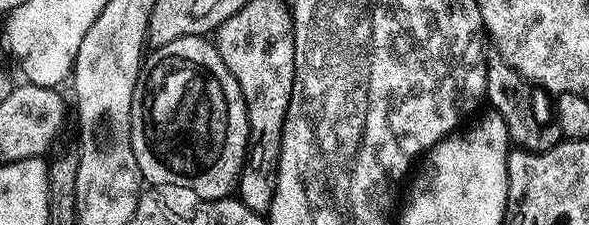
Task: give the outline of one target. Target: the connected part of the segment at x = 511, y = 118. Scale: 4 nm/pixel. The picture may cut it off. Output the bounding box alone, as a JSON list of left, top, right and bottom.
[485,53,563,151]

